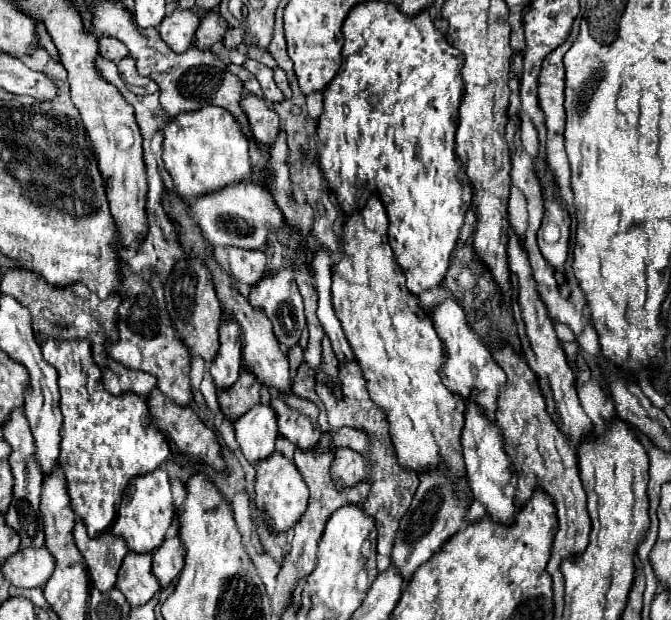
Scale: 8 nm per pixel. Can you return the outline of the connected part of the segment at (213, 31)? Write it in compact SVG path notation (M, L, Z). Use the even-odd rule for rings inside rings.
M210 11L200 21L200 27L196 31L196 43L194 45L198 49L210 49L216 41L222 41L224 33L226 33L226 21L216 11Z

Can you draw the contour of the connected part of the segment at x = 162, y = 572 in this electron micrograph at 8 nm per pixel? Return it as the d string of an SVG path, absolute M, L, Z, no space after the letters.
M180 537L164 539L162 545L152 553L152 573L162 587L168 587L184 567L184 545Z

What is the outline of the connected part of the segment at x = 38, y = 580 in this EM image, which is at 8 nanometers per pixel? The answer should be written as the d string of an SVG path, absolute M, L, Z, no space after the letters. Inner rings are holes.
M22 547L2 565L4 577L14 587L22 587L22 589L44 587L48 577L52 575L52 569L54 569L54 557L46 547L40 549Z

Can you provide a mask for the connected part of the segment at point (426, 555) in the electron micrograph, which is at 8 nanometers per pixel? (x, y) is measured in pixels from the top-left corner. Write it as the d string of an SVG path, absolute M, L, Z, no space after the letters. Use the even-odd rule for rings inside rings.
M448 471L444 473L432 473L432 477L420 477L420 485L416 489L416 495L408 507L408 513L400 519L400 529L396 533L396 541L390 553L390 563L400 571L404 581L410 581L414 571L428 561L464 523L470 503L472 503L472 493L468 489L466 479L462 481L464 493L456 493L452 485L448 485Z

